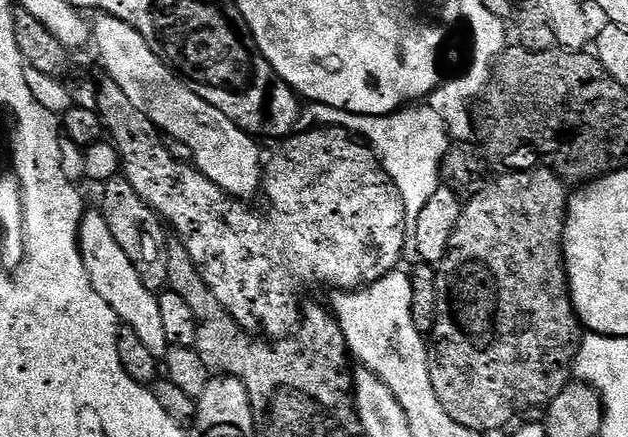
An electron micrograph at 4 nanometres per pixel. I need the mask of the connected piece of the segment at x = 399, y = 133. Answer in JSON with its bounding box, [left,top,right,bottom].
[299,102,450,257]

